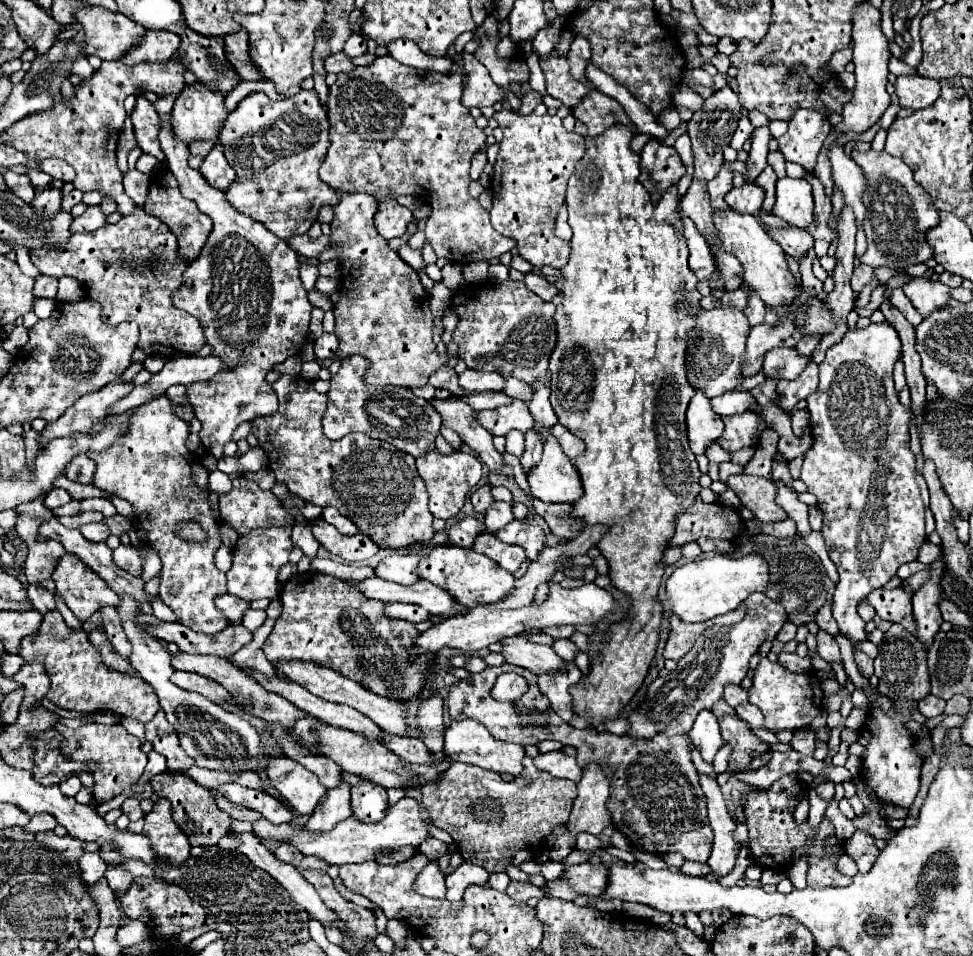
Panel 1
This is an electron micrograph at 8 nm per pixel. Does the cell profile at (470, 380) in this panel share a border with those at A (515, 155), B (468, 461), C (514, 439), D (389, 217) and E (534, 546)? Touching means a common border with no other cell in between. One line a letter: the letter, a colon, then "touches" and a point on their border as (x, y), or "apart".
A: apart
B: apart
C: apart
D: apart
E: apart

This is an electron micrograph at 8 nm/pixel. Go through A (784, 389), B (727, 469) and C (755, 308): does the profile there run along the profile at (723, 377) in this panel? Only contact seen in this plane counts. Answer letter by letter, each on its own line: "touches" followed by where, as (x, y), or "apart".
A: apart
B: apart
C: touches (746, 318)

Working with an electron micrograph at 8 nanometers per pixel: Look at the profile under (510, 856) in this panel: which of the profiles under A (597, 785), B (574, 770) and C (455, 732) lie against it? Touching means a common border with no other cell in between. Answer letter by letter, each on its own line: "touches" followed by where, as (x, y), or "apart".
A: touches (572, 803)
B: touches (550, 773)
C: touches (476, 766)

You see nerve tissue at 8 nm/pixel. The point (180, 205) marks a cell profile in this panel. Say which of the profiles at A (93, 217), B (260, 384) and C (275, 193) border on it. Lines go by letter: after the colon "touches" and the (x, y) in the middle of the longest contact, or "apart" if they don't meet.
A: apart
B: touches (204, 214)
C: apart

